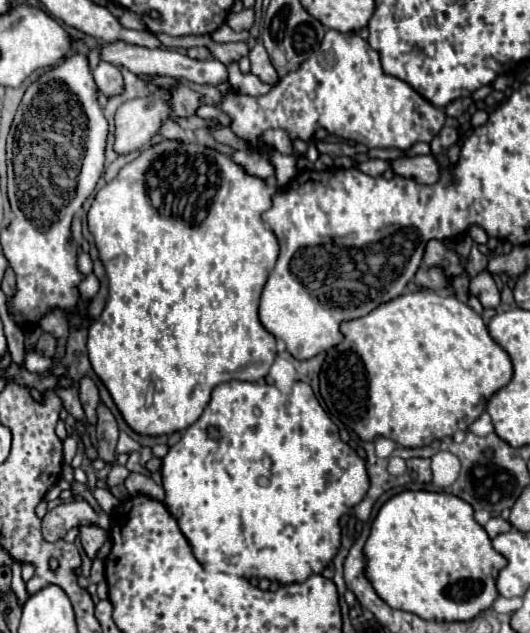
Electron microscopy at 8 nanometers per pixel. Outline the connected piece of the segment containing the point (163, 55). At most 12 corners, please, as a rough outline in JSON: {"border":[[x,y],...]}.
{"border":[[101,44],[101,60],[135,74],[195,84],[227,82],[215,58],[177,50]]}

